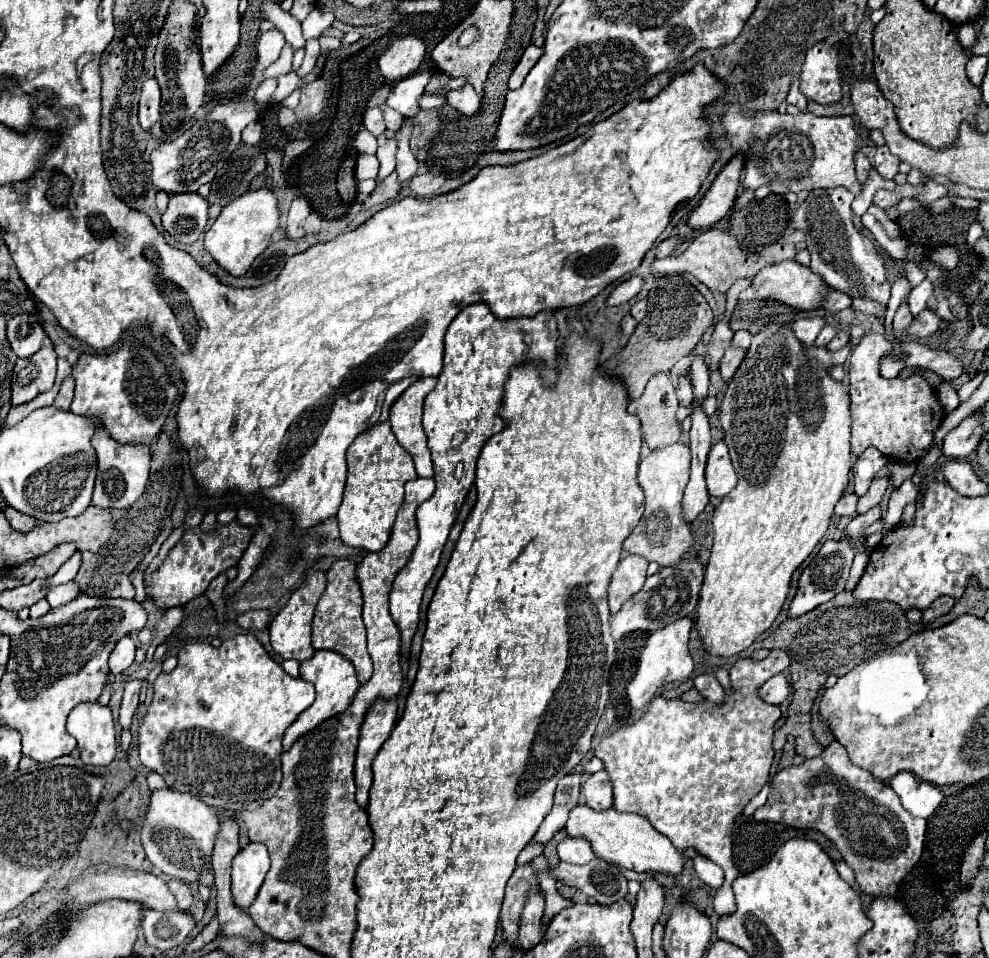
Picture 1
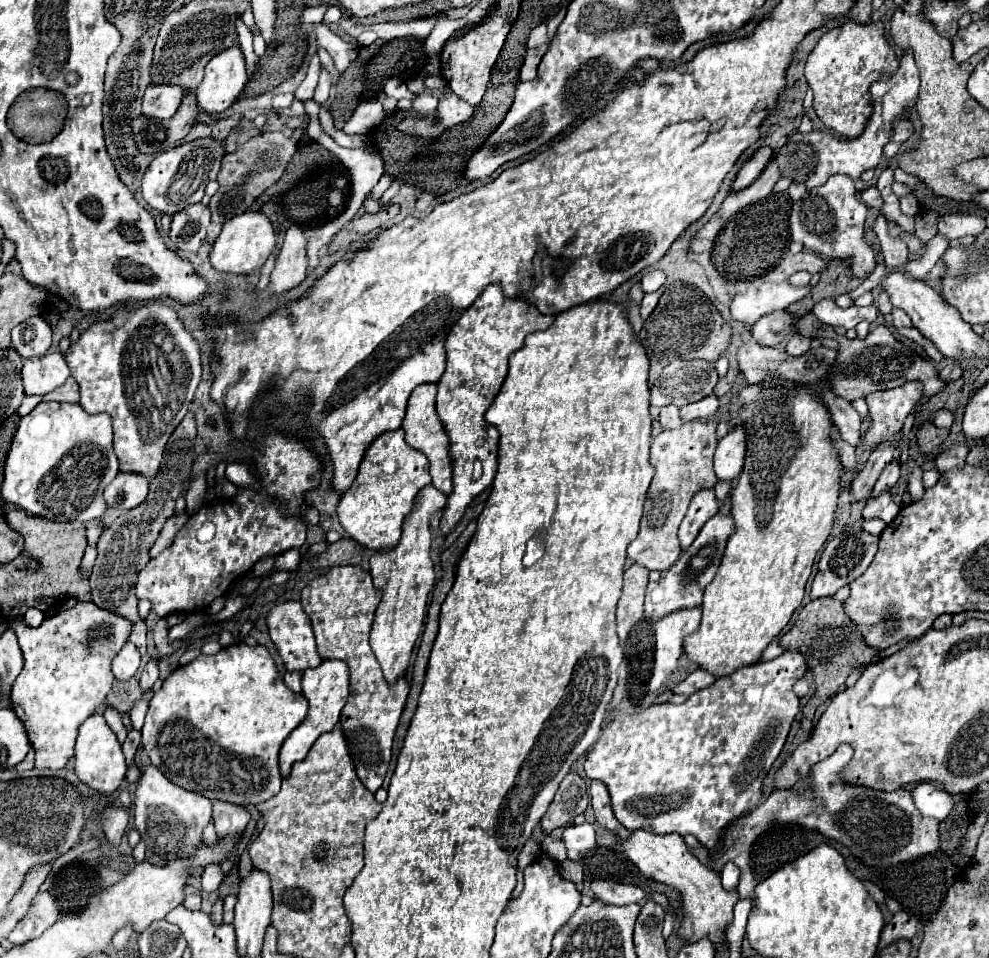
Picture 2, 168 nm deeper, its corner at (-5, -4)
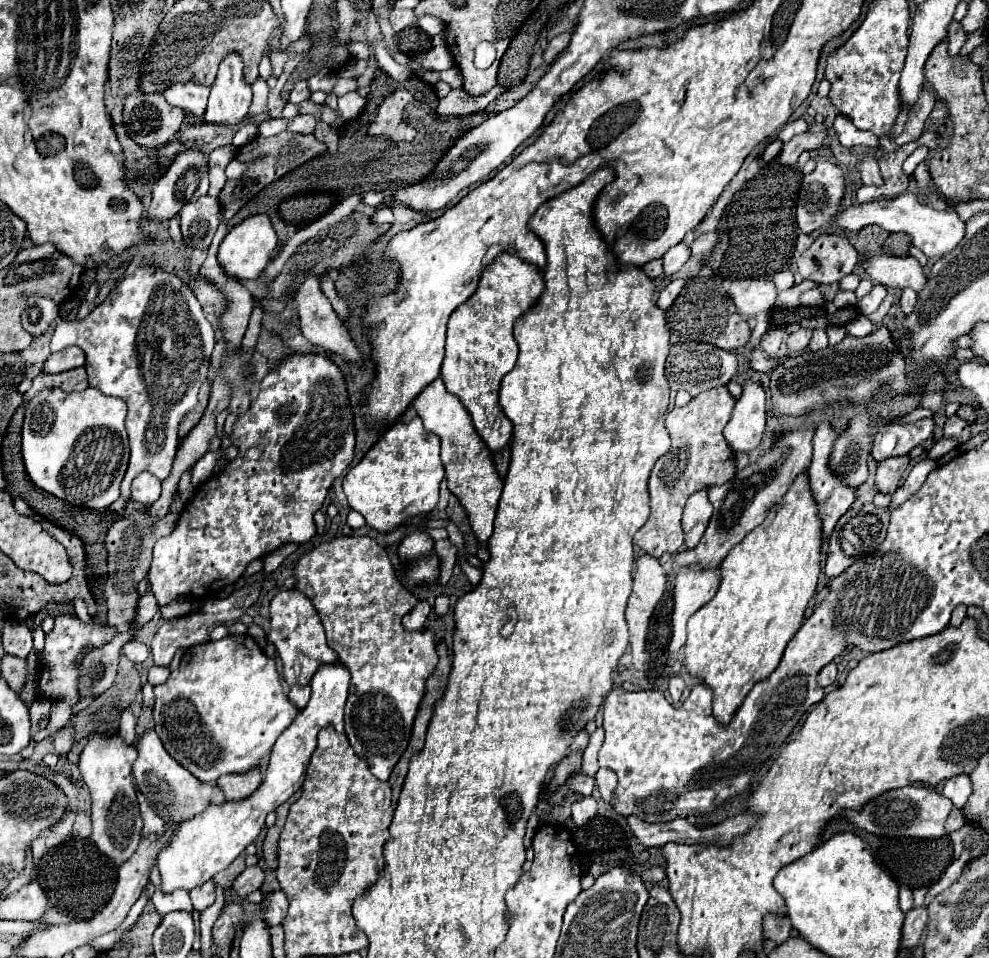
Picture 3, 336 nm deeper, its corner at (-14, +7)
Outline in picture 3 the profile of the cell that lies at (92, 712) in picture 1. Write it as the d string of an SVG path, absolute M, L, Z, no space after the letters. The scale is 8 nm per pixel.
M93 733L85 745L85 749L79 755L79 771L91 791L91 821L93 821L93 835L91 839L97 843L97 847L113 861L123 863L127 861L141 837L141 815L137 805L137 791L131 781L131 767L137 759L137 751L133 745L125 743L119 735L103 735Z

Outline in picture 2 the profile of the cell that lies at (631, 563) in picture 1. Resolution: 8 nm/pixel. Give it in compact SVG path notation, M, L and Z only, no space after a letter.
M632 564L624 572L624 592L620 596L618 614L616 614L620 640L626 640L632 626L642 620L646 584L648 584L648 568L640 566L640 564Z

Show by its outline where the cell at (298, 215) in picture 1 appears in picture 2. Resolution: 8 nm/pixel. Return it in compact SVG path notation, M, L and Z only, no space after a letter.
M290 226L276 260L276 268L270 274L270 284L276 294L284 294L300 286L306 278L306 236L302 226Z

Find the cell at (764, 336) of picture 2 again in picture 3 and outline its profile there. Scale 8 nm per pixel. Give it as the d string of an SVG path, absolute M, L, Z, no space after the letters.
M803 281L799 285L793 285L793 287L785 289L785 291L781 291L777 295L777 301L775 301L773 309L777 311L777 309L797 309L797 307L801 307L801 301L799 301L801 293L805 293L807 289L813 289L813 287L817 287L817 285L811 283L811 281Z

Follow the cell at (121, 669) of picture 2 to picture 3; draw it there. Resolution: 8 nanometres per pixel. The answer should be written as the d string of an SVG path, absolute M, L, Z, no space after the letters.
M137 639L127 641L121 651L123 651L123 655L125 655L129 661L133 661L133 663L143 663L143 661L147 661L147 657L149 657L147 645L141 643L141 641L137 641Z

